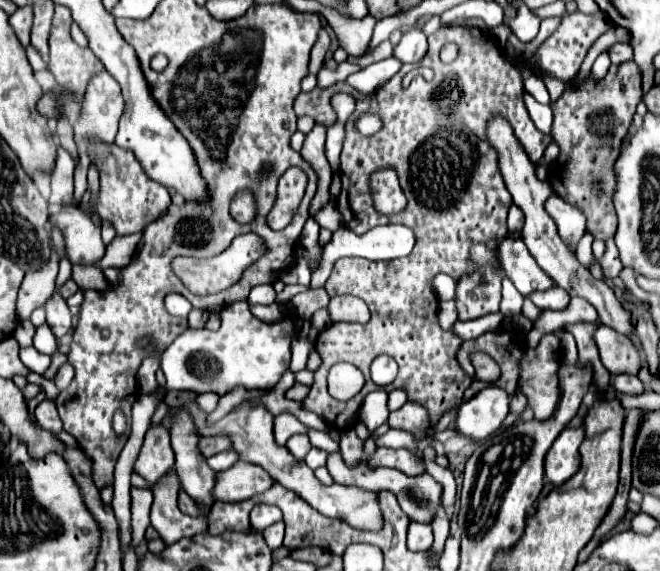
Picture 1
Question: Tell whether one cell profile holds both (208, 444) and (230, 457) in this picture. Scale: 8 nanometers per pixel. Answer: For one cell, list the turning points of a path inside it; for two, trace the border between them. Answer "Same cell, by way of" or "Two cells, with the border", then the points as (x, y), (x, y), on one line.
Two cells, with the border (207, 459), (210, 456), (215, 456), (218, 452), (223, 452), (224, 450), (231, 449)

